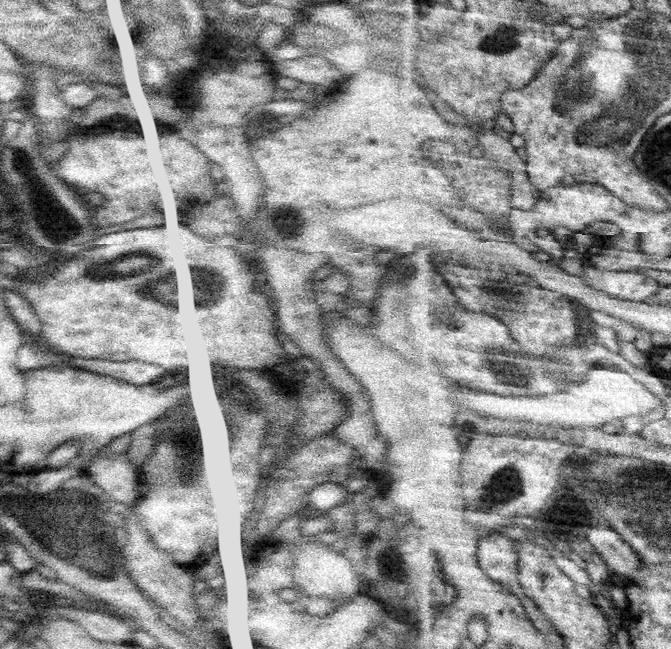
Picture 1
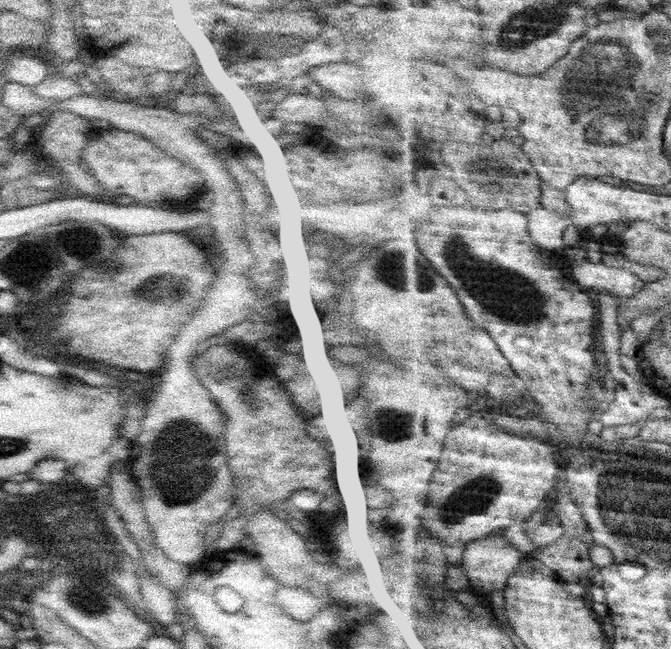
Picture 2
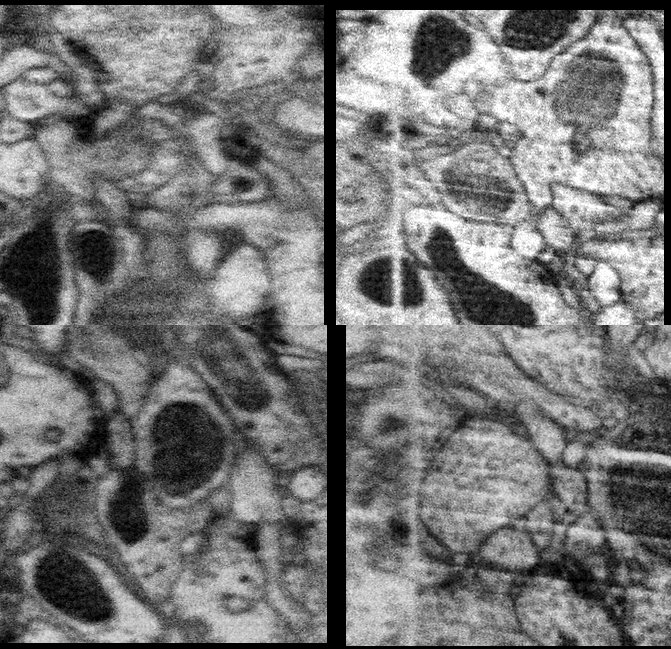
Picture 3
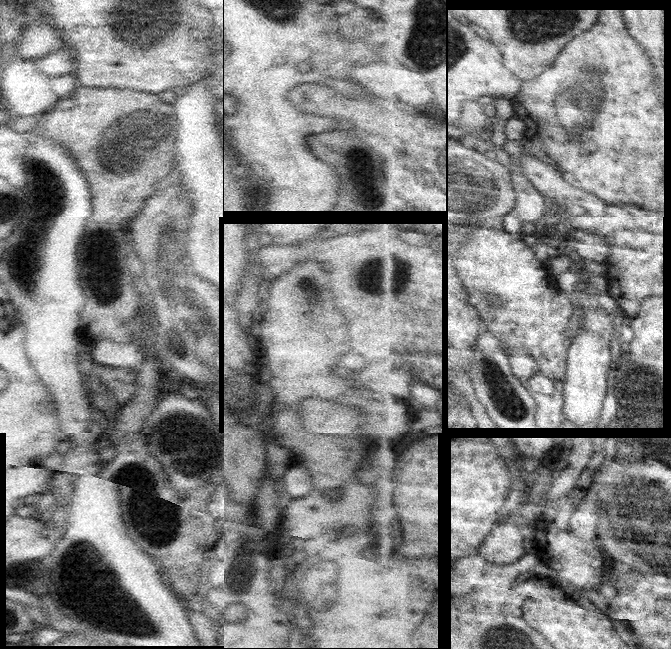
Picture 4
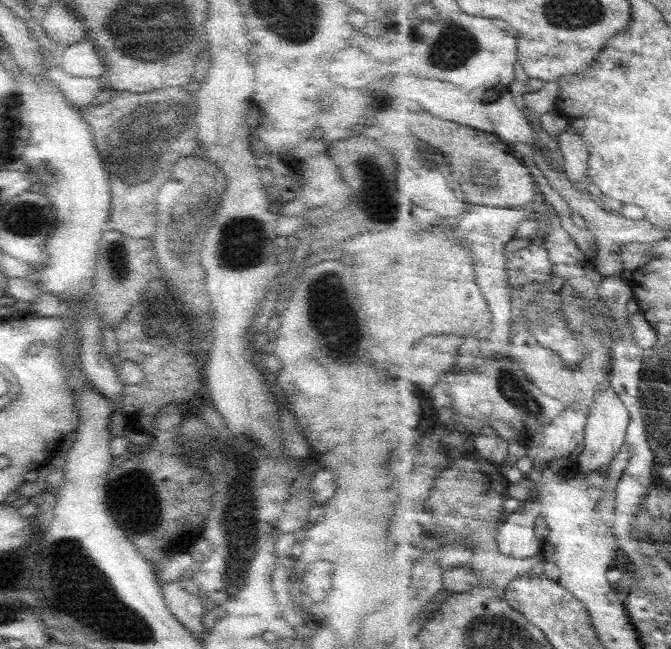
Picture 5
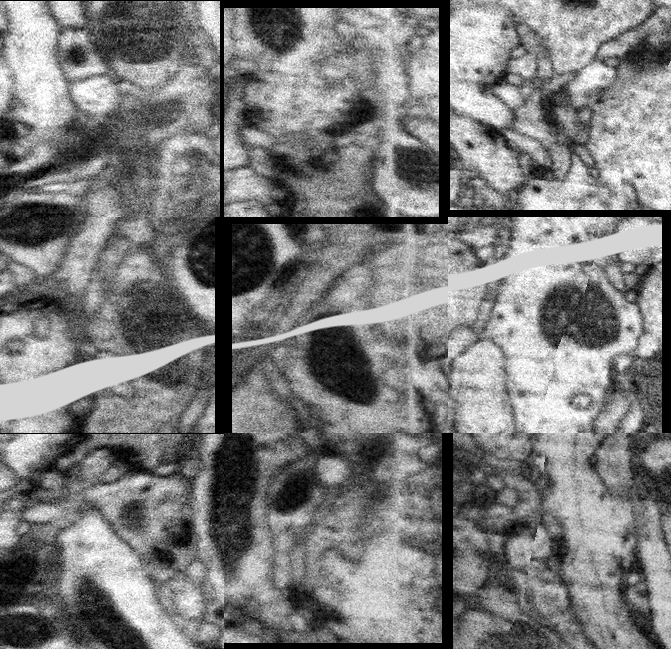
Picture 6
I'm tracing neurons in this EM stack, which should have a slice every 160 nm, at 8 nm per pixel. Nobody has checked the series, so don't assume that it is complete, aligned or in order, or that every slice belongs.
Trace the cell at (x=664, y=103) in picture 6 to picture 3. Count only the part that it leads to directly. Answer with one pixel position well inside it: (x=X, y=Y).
(x=588, y=124)

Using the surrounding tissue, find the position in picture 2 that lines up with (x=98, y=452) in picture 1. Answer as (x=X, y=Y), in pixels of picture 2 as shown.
(x=87, y=455)

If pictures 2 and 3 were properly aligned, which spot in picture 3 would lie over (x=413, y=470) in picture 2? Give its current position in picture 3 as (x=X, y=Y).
(x=412, y=470)

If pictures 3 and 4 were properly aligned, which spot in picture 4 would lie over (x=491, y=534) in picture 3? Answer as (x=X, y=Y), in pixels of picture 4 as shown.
(x=474, y=540)

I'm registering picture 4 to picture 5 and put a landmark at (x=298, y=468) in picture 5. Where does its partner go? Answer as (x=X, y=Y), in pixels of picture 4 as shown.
(x=278, y=464)

